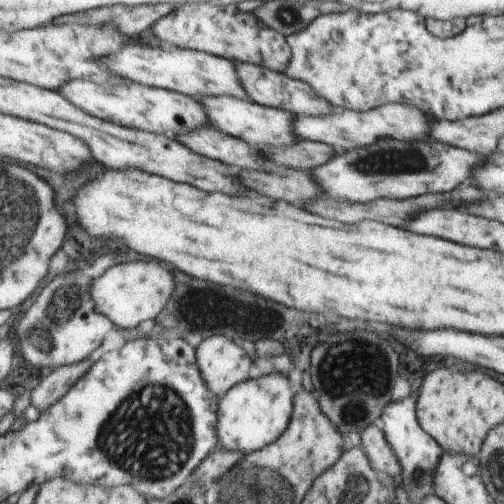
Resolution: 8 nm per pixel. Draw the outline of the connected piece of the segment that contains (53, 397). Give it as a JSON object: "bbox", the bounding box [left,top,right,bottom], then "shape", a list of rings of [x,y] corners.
{"bbox":[30,360,92,412],"shape":[[[82,360],[74,364],[62,365],[52,369],[48,376],[41,379],[38,386],[32,390],[30,405],[38,411],[44,412],[65,396],[92,366],[92,360]]]}

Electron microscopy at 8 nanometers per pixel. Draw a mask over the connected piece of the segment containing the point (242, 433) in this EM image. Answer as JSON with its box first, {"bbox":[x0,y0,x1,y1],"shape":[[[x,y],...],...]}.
{"bbox":[217,372,292,453],"shape":[[[273,372],[259,378],[251,378],[242,382],[229,393],[222,396],[217,407],[217,416],[220,420],[217,425],[217,436],[221,439],[225,450],[253,453],[264,446],[270,445],[289,427],[292,413],[292,384],[288,377]]]}

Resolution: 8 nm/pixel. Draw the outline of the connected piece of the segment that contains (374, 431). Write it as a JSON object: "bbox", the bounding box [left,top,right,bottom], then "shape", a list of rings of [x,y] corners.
{"bbox":[361,423,402,478],"shape":[[[372,423],[361,433],[361,439],[361,446],[366,450],[373,470],[391,475],[393,478],[402,476],[401,464],[380,427]]]}

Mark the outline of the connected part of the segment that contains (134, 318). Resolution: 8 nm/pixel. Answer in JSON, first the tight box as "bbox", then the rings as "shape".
{"bbox":[90,260,174,331],"shape":[[[136,260],[108,268],[102,276],[94,278],[90,294],[97,313],[108,318],[121,331],[124,328],[134,328],[144,320],[156,320],[156,316],[166,306],[172,290],[174,276],[164,264],[158,260]]]}

